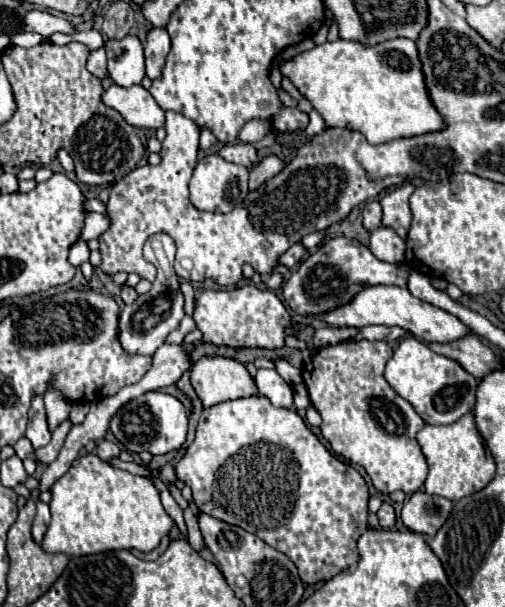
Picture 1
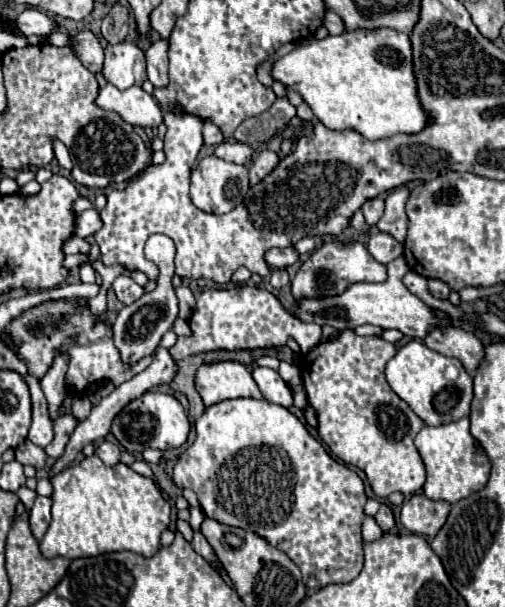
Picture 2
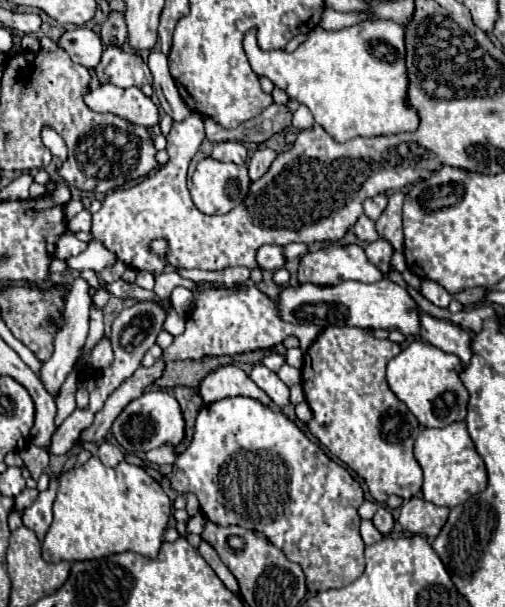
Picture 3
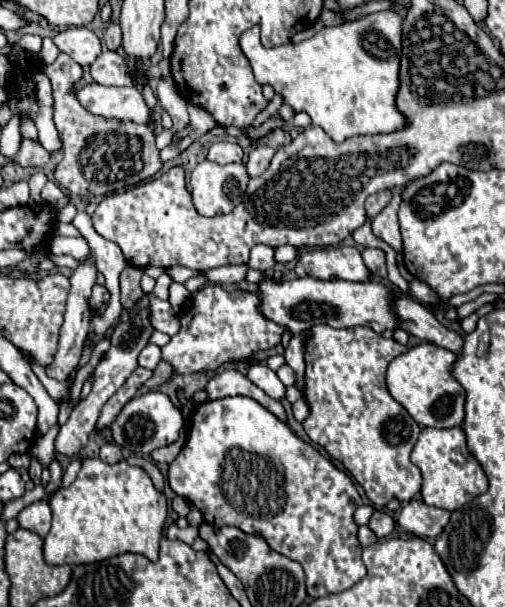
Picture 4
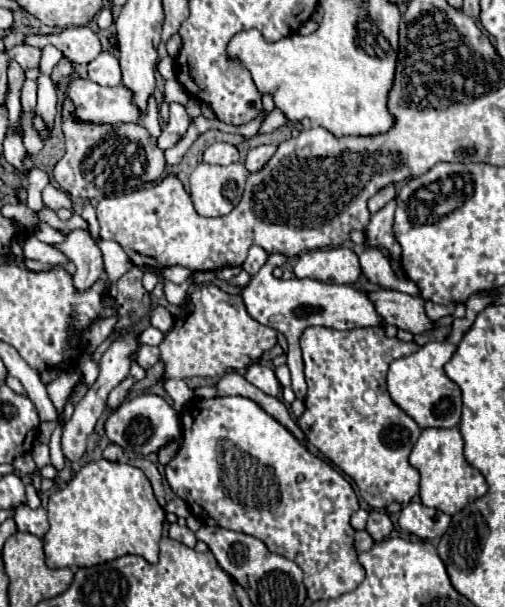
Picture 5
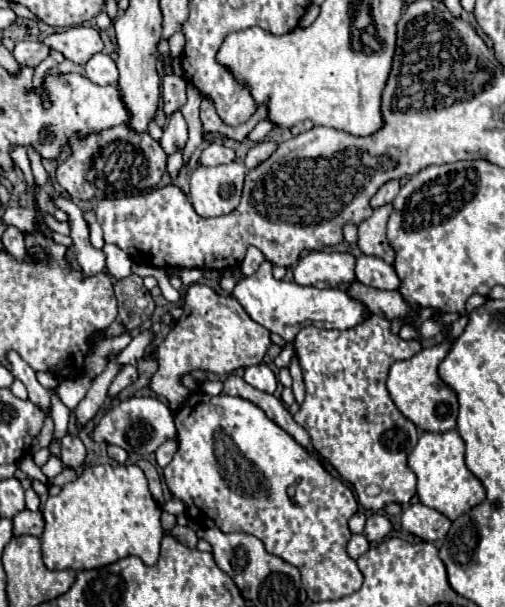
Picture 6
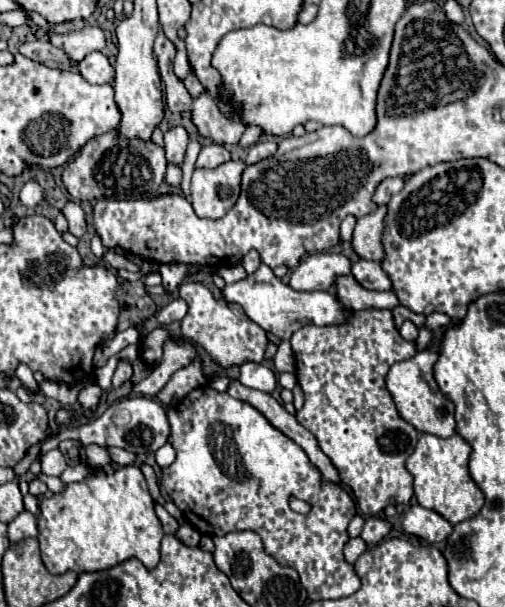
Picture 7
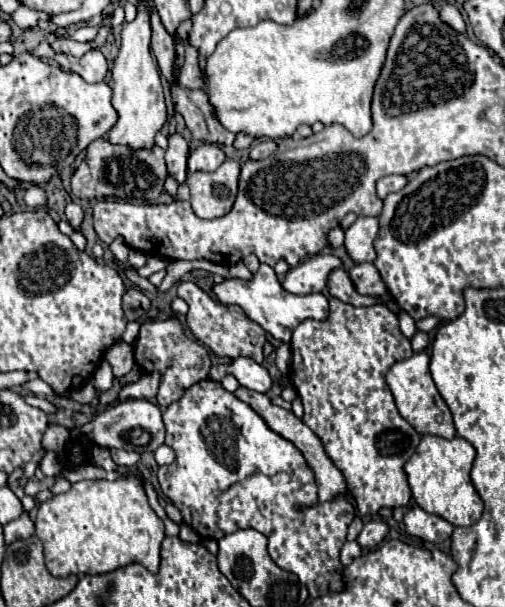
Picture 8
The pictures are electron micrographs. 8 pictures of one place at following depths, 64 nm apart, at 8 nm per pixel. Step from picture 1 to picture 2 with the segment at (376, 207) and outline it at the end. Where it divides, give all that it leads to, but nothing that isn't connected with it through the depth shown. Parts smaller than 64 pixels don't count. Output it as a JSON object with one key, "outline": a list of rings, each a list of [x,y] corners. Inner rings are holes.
{"outline":[[[372,198],[362,206],[364,218],[370,226],[376,226],[376,222],[380,220],[380,216],[384,214],[384,200],[382,198]]]}

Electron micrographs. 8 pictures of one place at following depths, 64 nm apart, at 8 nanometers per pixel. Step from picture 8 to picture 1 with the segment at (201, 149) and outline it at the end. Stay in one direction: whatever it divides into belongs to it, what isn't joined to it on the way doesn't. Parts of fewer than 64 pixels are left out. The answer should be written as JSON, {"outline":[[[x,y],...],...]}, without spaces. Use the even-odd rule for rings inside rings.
{"outline":[[[234,142],[234,144],[224,144],[218,154],[234,164],[242,164],[246,168],[252,168],[258,162],[256,156],[256,148],[252,144],[244,144],[244,142]]]}

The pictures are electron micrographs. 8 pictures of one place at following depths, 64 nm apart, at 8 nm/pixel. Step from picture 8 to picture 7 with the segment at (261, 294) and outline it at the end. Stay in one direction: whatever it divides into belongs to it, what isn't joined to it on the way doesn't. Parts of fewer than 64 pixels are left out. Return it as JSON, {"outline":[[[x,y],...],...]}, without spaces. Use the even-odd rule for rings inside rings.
{"outline":[[[260,264],[260,268],[246,276],[244,280],[238,280],[234,284],[226,284],[222,290],[222,298],[226,302],[236,302],[242,306],[246,316],[262,326],[266,332],[272,332],[280,340],[290,340],[290,336],[302,328],[304,324],[318,324],[318,326],[330,326],[330,324],[344,324],[348,318],[348,312],[344,306],[340,306],[338,298],[330,292],[296,292],[282,280],[278,280],[270,266]]]}

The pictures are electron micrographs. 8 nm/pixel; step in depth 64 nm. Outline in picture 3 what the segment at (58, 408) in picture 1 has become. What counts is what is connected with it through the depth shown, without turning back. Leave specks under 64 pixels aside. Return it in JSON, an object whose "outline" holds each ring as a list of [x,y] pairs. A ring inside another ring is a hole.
{"outline":[[[74,280],[74,284],[70,286],[70,292],[68,292],[68,298],[66,298],[66,308],[64,308],[64,318],[62,318],[62,324],[58,328],[58,334],[56,334],[56,340],[54,340],[54,354],[50,360],[44,362],[42,366],[42,374],[40,374],[40,380],[42,384],[46,386],[46,390],[52,394],[52,396],[58,396],[58,390],[62,386],[62,382],[66,380],[66,376],[70,374],[70,370],[74,368],[80,352],[82,352],[82,346],[84,346],[84,340],[88,336],[88,322],[90,322],[90,284],[86,280]]]}

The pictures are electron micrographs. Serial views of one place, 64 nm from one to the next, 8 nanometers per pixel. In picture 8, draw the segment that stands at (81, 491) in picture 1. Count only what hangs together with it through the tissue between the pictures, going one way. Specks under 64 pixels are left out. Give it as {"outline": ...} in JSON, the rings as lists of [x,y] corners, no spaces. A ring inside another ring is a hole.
{"outline":[[[122,478],[122,480],[82,480],[72,484],[72,488],[64,494],[54,496],[52,500],[40,504],[36,516],[36,536],[44,544],[46,568],[52,576],[64,578],[70,574],[106,574],[114,572],[128,564],[142,564],[152,574],[160,568],[160,544],[164,540],[164,522],[154,514],[148,504],[146,492],[138,478]]]}

